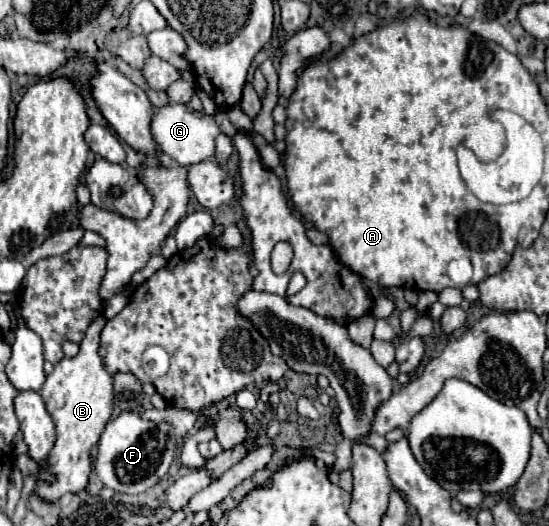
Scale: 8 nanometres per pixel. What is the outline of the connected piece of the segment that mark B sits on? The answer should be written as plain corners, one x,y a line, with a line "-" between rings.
98,316
88,332
86,338
80,342
80,352
74,358
62,358
56,362
54,372
46,376
44,386
40,388
40,394
48,406
50,416
56,424
56,442
54,448
48,454
48,466
46,470
56,478
56,482
40,480
42,466
24,466
24,456
18,456
18,468
22,476
34,476
34,494
42,498
44,502
58,502
66,492
82,492
86,486
86,478
90,476
92,462
90,462
90,450
100,440
100,434
106,426
106,422
112,416
112,376
104,370
104,362
98,354
100,346
100,332
104,328
106,318

